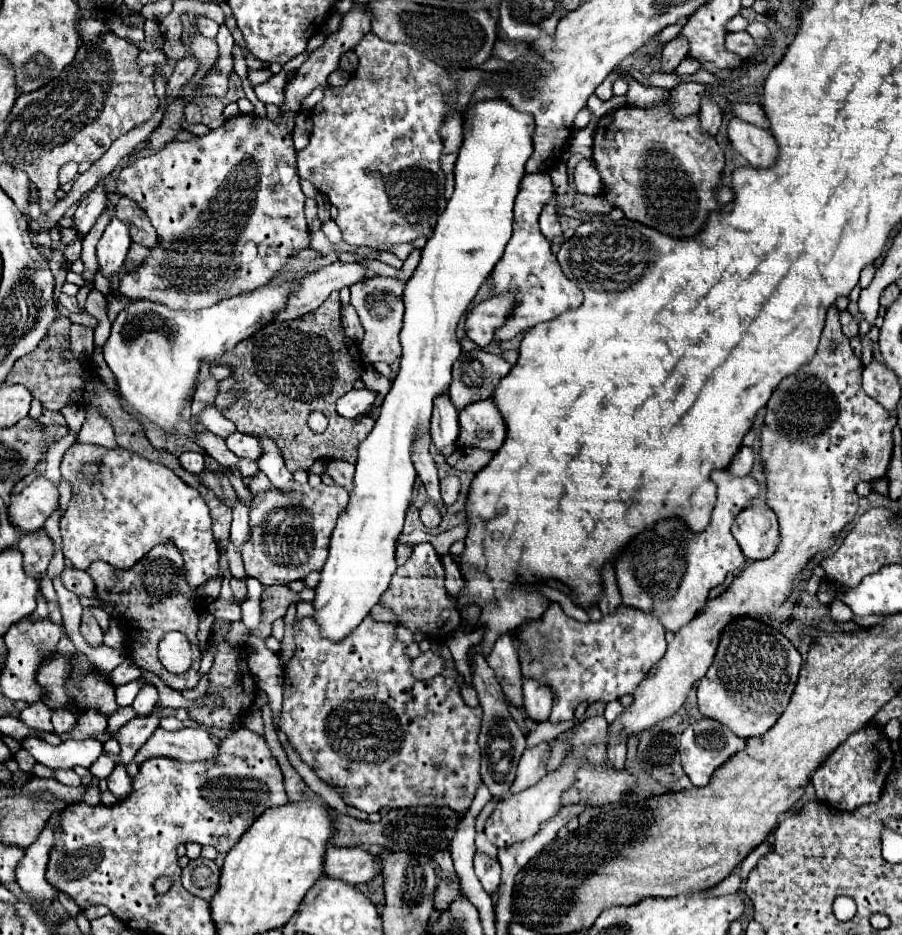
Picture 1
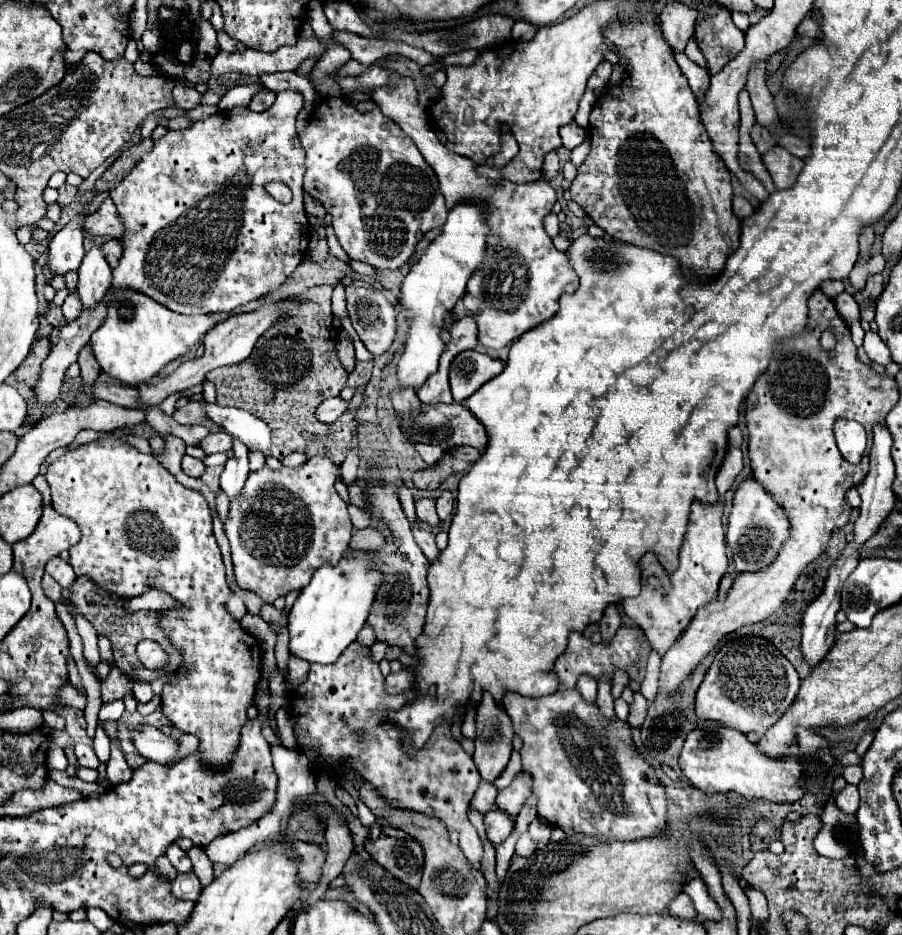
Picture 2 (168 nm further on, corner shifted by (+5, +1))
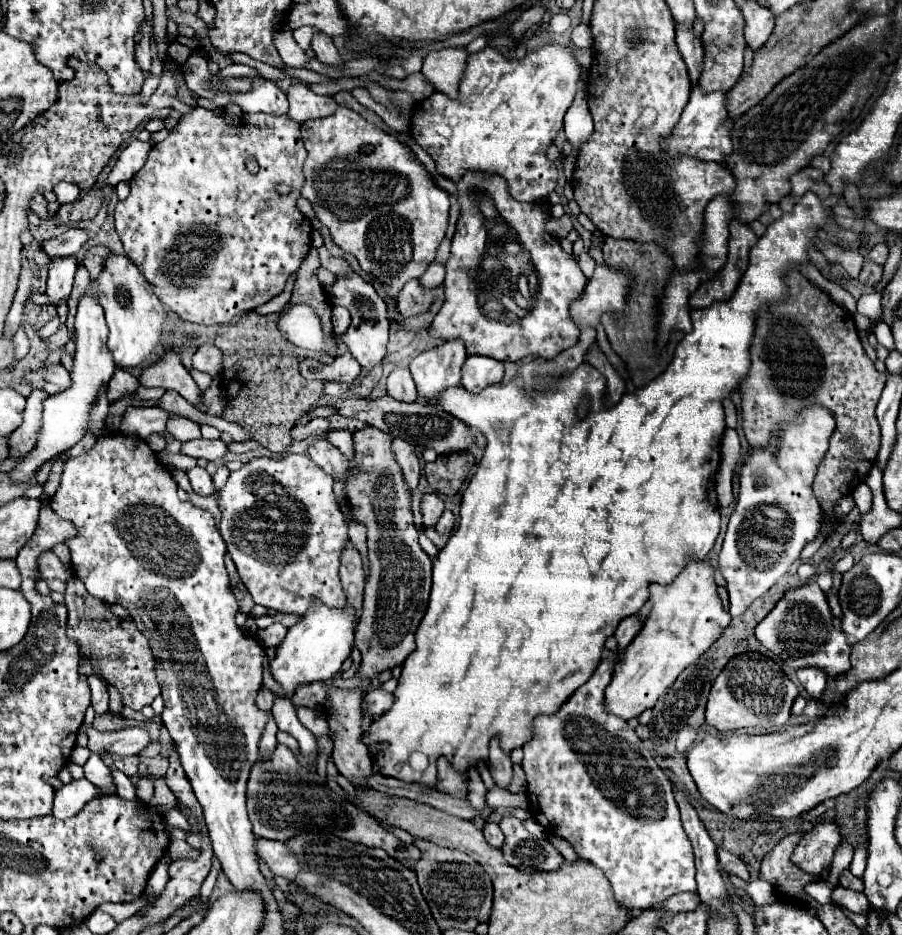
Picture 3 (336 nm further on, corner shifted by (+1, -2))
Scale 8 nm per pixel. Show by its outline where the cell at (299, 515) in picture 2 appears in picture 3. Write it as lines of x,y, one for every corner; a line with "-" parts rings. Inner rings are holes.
273,454
248,460
240,470
230,472
218,492
222,512
220,534
238,568
240,580
254,604
276,612
306,614
312,600
320,598
326,606
344,606
346,594
340,586
340,552
348,540
348,526
332,492
334,480
304,454

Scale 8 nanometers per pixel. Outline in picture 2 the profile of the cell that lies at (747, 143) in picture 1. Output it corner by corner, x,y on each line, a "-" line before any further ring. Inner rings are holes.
772,147
770,151
766,151
762,155
762,163
768,169
768,173
772,175
776,189
790,187
794,183
794,179
798,177
798,171
802,169
802,159
790,155
782,147

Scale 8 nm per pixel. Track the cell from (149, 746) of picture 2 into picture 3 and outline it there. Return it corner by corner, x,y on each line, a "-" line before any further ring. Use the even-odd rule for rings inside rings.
86,728
88,732
88,748
98,756
118,754
118,756
136,756
150,744
150,736
140,728
124,728
118,732
98,732
94,728

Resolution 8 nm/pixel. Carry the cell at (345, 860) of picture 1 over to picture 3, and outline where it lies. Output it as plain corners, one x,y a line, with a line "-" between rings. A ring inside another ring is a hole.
256,840
256,856
266,862
266,866
272,870
272,874
286,876
288,880
294,880
294,874
298,874
298,860
294,854
286,850
282,842
274,840

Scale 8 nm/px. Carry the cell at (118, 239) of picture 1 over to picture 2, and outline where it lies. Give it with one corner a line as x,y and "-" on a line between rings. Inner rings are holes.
94,245
82,259
78,269
78,295
84,307
92,307
102,299
102,293
112,285
112,267
106,261
102,245

